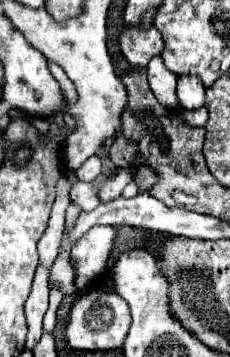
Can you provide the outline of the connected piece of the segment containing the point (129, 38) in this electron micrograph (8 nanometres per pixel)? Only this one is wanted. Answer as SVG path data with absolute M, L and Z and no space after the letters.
M128 27L118 37L118 43L124 59L132 67L146 67L152 57L158 57L162 53L164 47L162 33L156 27L150 27L146 31Z

